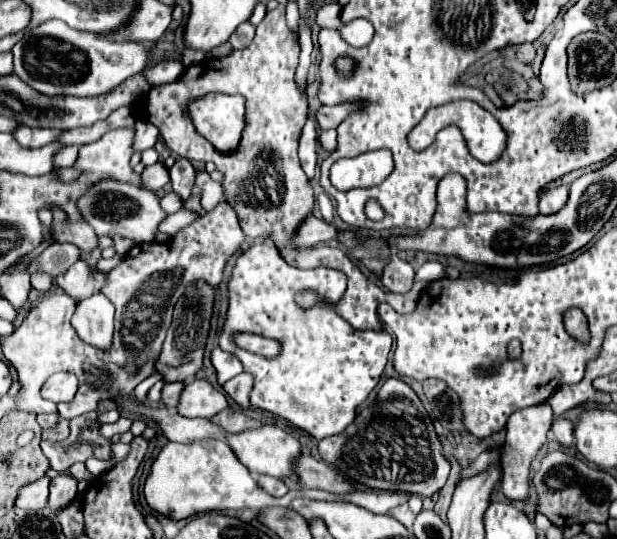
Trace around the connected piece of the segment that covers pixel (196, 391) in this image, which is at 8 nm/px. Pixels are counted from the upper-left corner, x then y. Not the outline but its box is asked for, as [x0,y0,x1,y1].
[178,378,228,418]

